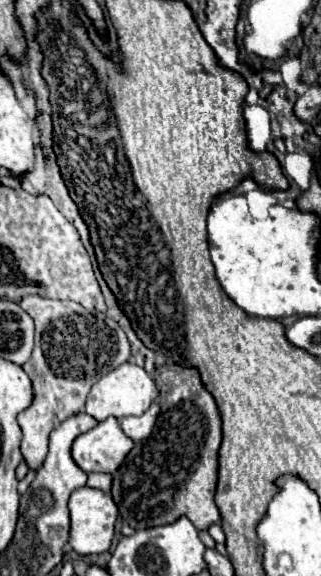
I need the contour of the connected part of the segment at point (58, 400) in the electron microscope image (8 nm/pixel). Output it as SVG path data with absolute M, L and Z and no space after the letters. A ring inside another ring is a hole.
M27 296L19 302L19 306L33 318L35 322L35 348L31 358L23 364L23 370L33 382L33 404L17 416L19 426L23 430L23 442L21 442L21 454L31 470L39 470L47 456L47 444L49 434L67 418L79 414L85 406L87 392L93 384L93 378L97 378L97 360L99 360L99 376L107 374L109 370L115 370L119 364L127 362L131 356L131 346L125 336L125 332L119 328L119 324L111 318L107 318L103 312L97 310L85 310L81 304L71 300L41 300L39 296Z

